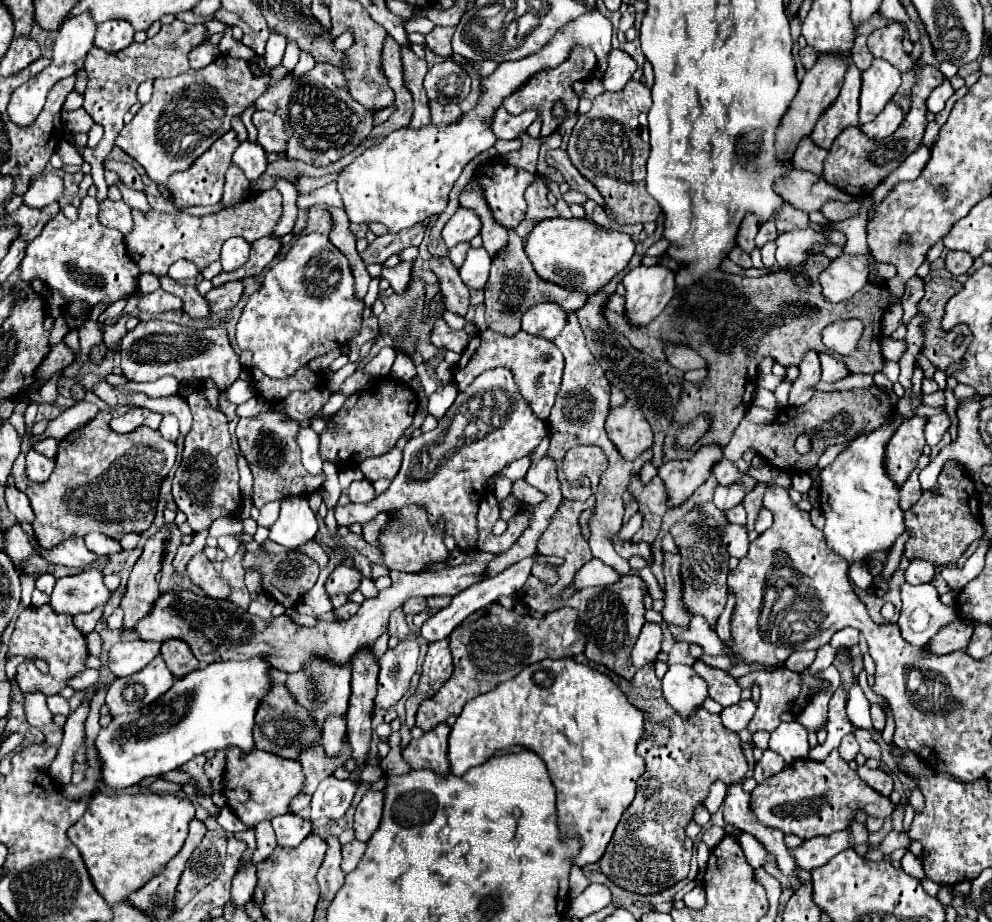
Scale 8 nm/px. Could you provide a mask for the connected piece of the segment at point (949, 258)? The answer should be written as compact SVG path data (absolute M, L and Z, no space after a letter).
M948 251L946 255L946 269L958 277L962 273L968 273L968 269L972 267L972 261L974 257L970 253L964 253L964 251Z

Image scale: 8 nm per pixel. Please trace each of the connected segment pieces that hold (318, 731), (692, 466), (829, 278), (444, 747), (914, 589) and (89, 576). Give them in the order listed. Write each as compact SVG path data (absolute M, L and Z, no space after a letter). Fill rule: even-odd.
M278 683L270 689L270 693L260 703L260 709L256 713L256 725L254 725L254 743L256 749L286 757L286 759L298 759L300 753L316 743L322 743L322 727L318 727L316 721L312 721L310 713L296 705L296 699L288 691L284 683Z
M704 445L690 459L668 461L658 469L658 475L668 487L668 505L684 503L710 475L714 461L720 461L720 445Z
M848 255L832 259L830 265L820 273L820 285L824 297L832 303L852 297L868 281L868 259L864 255Z
M440 723L436 729L426 731L420 739L412 739L402 755L412 765L412 769L430 769L434 773L448 775L448 735L448 723Z
M932 583L901 586L902 611L900 631L912 645L926 645L948 621L956 621L956 607L948 607L940 601L940 595Z
M98 569L82 571L72 577L62 577L50 595L50 605L56 613L88 613L98 605L104 605L110 597L108 587L102 583Z

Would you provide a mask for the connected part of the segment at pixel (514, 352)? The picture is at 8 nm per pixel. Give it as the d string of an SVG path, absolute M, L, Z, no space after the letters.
M486 329L466 345L466 349L462 351L462 359L456 363L452 371L458 391L464 391L474 381L474 377L494 367L506 367L512 371L516 387L520 389L524 401L528 401L532 413L536 413L538 419L546 421L554 405L554 397L560 389L560 379L564 369L564 357L556 349L556 345L552 341L544 341L542 337L532 337L530 333L524 333L524 331L520 331L514 337L506 337Z

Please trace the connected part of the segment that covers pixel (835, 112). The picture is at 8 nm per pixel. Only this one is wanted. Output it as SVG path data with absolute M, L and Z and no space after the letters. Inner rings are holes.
M850 65L844 77L842 91L838 99L820 115L812 139L816 145L830 149L832 141L846 129L858 125L858 95L860 95L862 71L856 65Z

